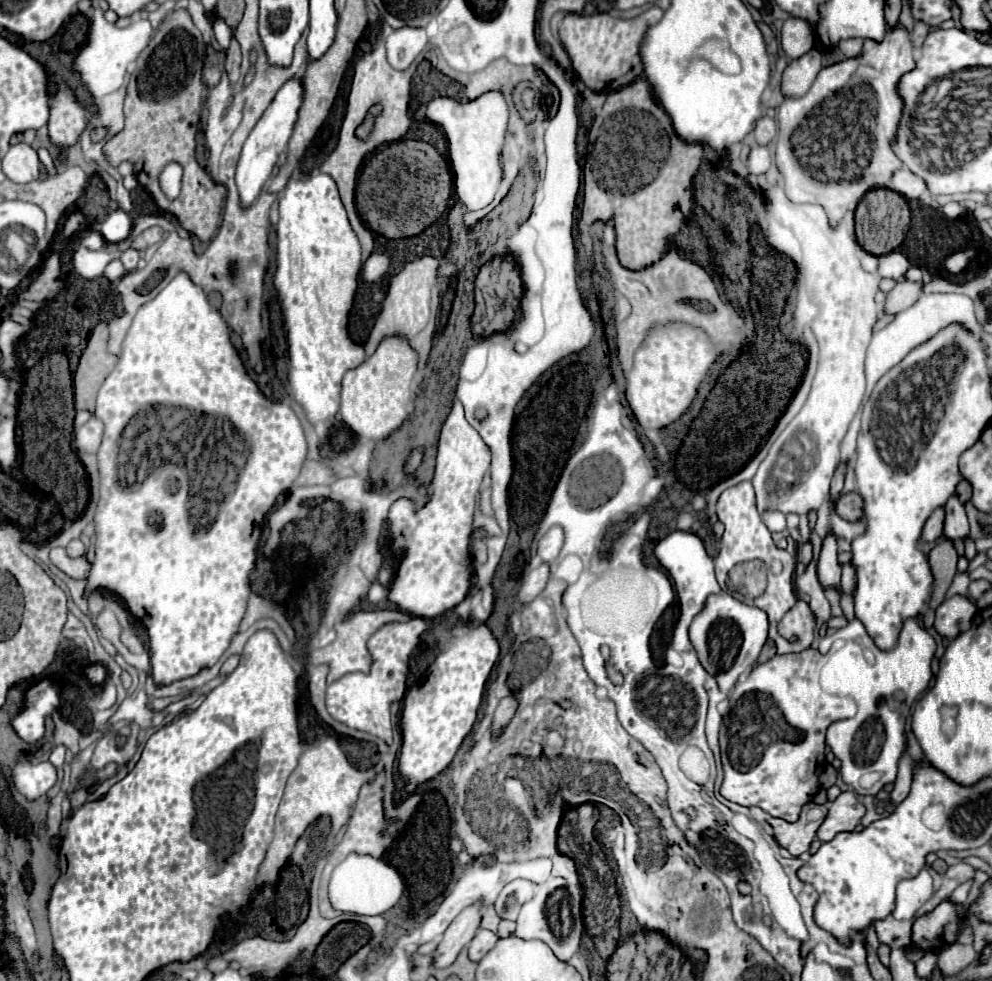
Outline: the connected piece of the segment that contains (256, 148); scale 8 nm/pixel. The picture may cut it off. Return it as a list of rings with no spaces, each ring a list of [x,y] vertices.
[[[291,77],[291,81],[287,81],[287,85],[283,85],[279,89],[279,93],[271,101],[269,109],[263,113],[263,117],[257,121],[251,135],[247,137],[243,151],[241,151],[241,159],[237,163],[237,175],[235,175],[239,195],[241,195],[241,203],[245,207],[251,205],[257,199],[257,195],[263,191],[265,181],[269,179],[277,159],[287,149],[287,143],[289,143],[291,131],[295,127],[301,103],[303,103],[303,81],[301,81],[301,77]]]

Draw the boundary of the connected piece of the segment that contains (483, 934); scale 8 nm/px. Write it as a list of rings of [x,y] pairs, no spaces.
[[[481,929],[481,931],[473,937],[473,941],[471,941],[471,945],[469,945],[469,959],[475,961],[475,963],[479,963],[479,961],[485,957],[485,953],[495,947],[497,941],[499,941],[499,937],[497,937],[495,933]]]

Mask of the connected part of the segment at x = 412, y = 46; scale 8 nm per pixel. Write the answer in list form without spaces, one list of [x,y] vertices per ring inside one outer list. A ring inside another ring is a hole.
[[[403,27],[393,31],[387,37],[387,59],[395,69],[409,69],[413,61],[423,53],[427,47],[429,37],[425,29],[419,27]]]

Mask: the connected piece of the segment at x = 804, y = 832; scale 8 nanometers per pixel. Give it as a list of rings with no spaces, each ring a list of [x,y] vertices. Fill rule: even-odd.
[[[807,803],[801,811],[801,817],[795,823],[787,823],[775,817],[767,817],[767,823],[773,827],[777,843],[785,847],[793,857],[801,857],[803,853],[809,851],[815,833],[819,825],[825,821],[825,817],[827,817],[825,805]]]

